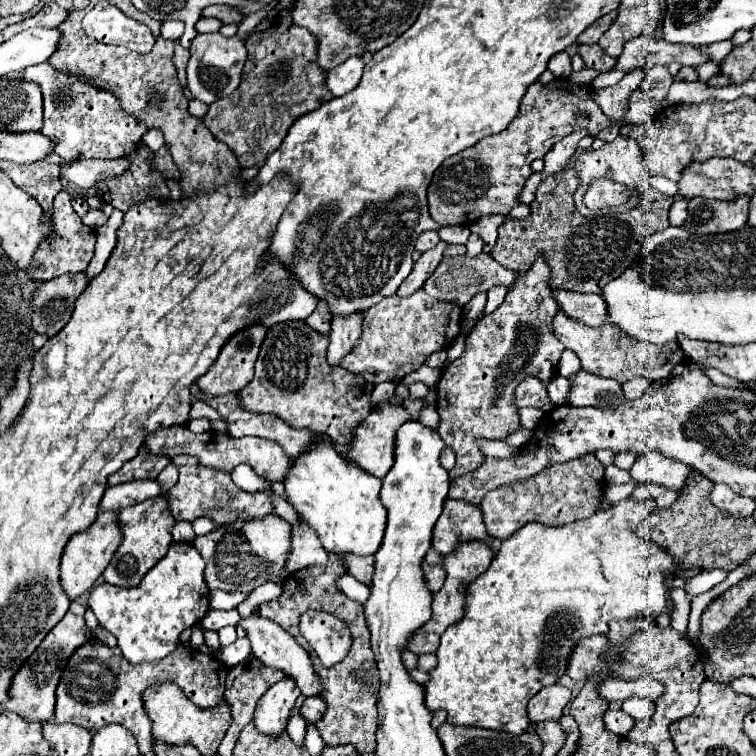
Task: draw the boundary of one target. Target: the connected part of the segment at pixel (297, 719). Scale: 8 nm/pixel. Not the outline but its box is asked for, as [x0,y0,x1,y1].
[287,714,305,744]

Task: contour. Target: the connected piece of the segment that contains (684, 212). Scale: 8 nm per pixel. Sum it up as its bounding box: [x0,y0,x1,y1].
[669,199,688,226]

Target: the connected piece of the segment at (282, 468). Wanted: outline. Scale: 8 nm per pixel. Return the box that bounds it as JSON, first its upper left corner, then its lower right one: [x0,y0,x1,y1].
[145,426,293,482]

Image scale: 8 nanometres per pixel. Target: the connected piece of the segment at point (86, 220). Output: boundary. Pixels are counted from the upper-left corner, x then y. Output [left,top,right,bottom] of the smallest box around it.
[83,210,107,230]

